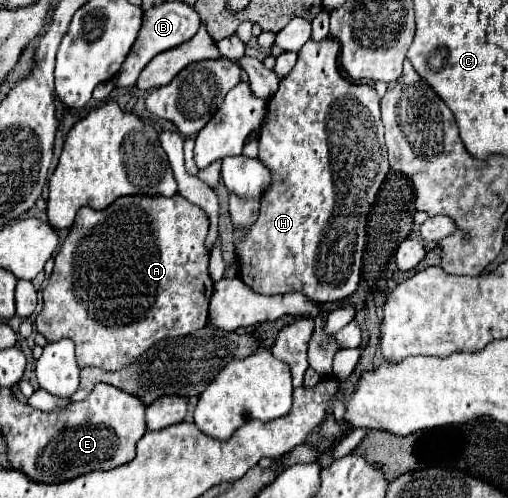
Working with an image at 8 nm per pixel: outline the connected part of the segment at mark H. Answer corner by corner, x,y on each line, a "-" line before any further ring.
325,38
321,42
309,40
299,50
297,64
293,66
289,76
285,76
281,80
279,90
267,104
267,114
265,114
265,120
261,124
261,134
259,134
259,158
261,158
261,162
265,162
265,166
269,166
273,170
275,182
273,182
273,190
269,190
269,194
265,194
265,198
261,198
261,210
259,210
257,222
253,224
253,230
249,230
245,234
235,232
235,254
239,260
239,276
247,286
251,286
253,290
257,290
261,294
303,292
305,298
309,298
315,304
335,302
335,300
343,300
343,298
351,296
357,290
359,278
361,278
361,264
363,264
363,250
365,250
365,222
367,222
371,204
379,192
379,186
383,184
383,180
389,172
389,162
387,162
387,150
385,150
385,142
383,142
379,96
373,86
353,84
347,78
343,78
339,72
339,66
337,66
337,58
339,58
339,42
335,38

